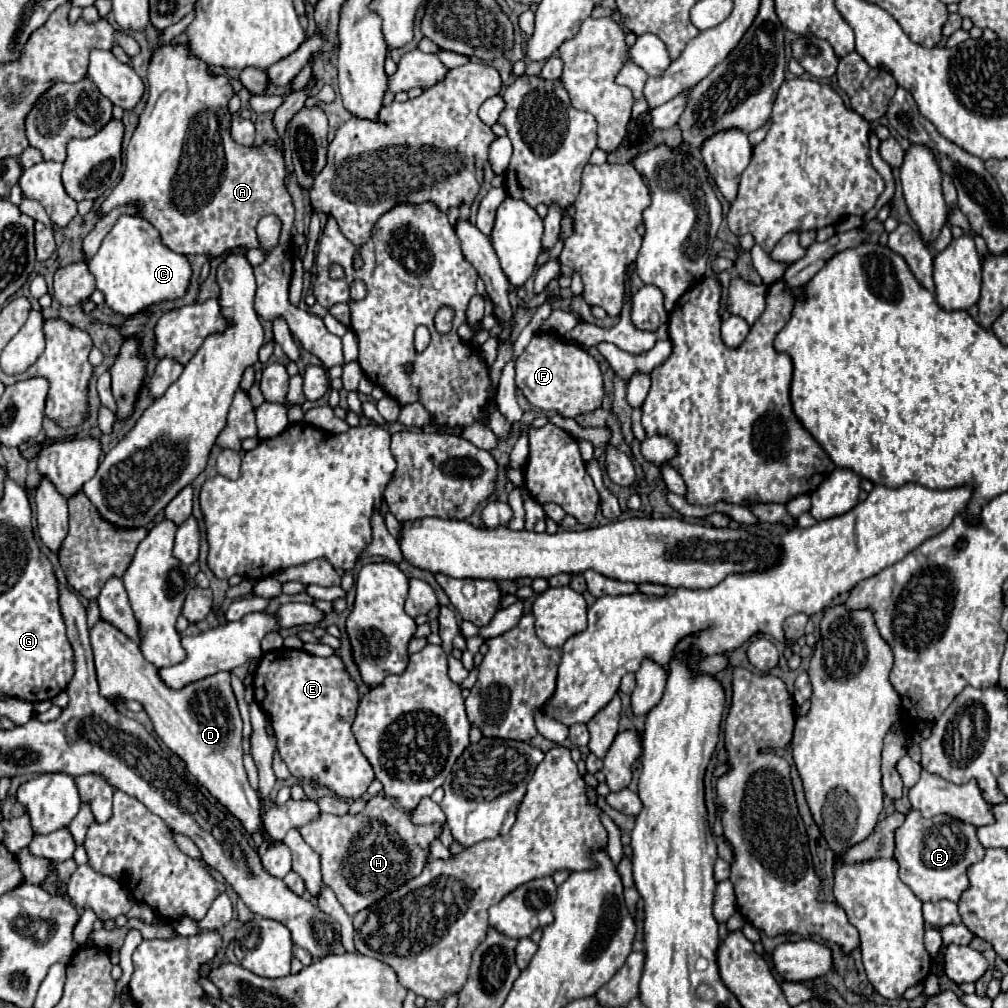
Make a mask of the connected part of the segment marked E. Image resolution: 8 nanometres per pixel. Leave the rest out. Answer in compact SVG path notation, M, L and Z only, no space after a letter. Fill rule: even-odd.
M280 648L260 658L254 676L256 704L272 718L278 752L300 782L328 786L344 798L362 798L374 780L374 770L352 734L358 708L356 684L338 656L318 658L304 650Z

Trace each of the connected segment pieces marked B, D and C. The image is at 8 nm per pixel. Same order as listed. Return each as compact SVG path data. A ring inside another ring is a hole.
M910 810L904 824L896 830L894 856L900 864L900 880L908 884L922 902L958 902L962 892L970 886L966 870L984 858L984 850L986 848L976 838L976 828L972 824L946 814L924 818L918 810Z
M98 620L90 628L90 646L94 652L100 696L112 698L120 694L128 700L138 700L154 722L156 734L184 760L188 772L242 822L248 834L262 832L268 846L274 846L276 842L266 834L258 792L250 786L242 764L242 718L230 686L230 676L208 676L182 690L170 690L160 680L158 668L146 662L138 644L104 620Z
M120 216L104 236L100 250L88 260L96 276L96 288L104 292L106 304L124 316L138 314L164 300L182 298L190 286L192 266L184 254L168 250L160 232L140 216Z

